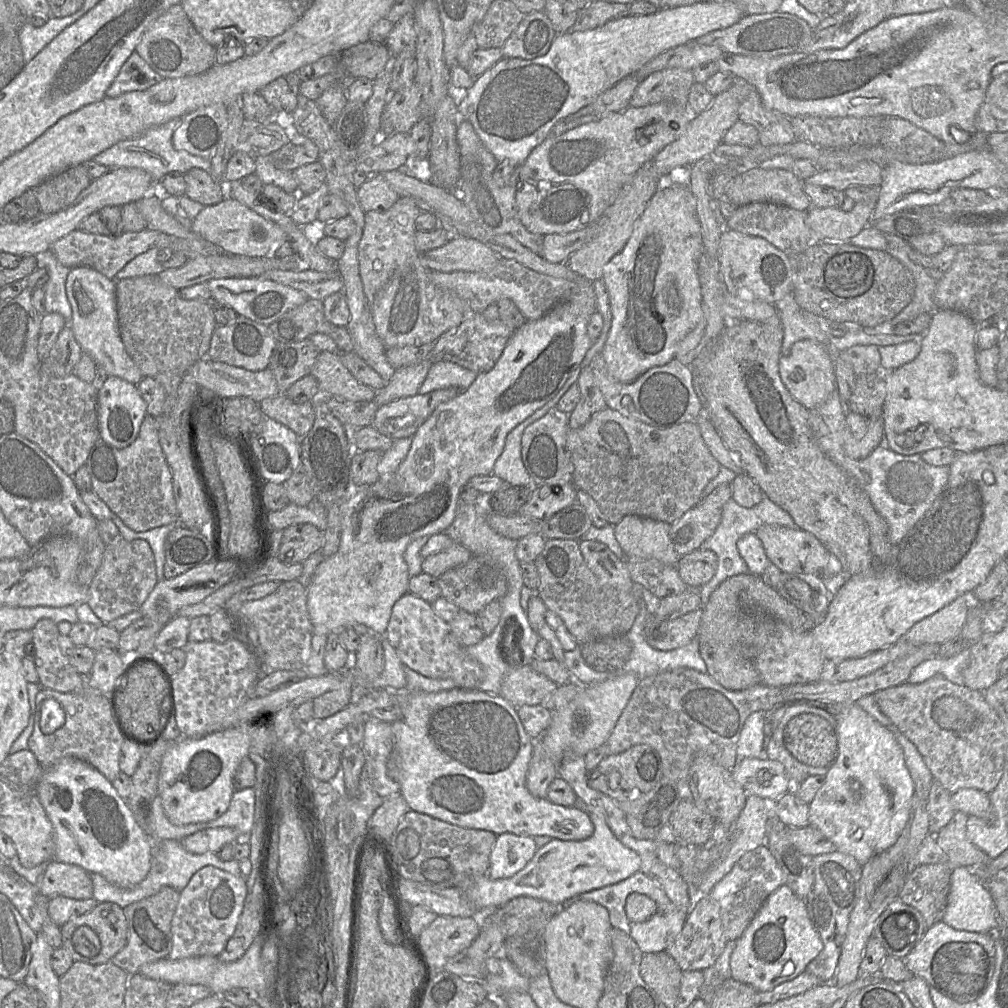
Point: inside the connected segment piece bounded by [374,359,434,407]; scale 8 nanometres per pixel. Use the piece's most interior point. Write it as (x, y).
(406, 381)

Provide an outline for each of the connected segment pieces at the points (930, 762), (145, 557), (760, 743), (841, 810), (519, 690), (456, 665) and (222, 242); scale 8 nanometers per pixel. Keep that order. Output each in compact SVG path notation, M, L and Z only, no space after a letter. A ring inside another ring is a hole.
M937 674L920 684L910 684L909 682L906 682L897 686L879 690L874 694L874 696L880 710L889 718L891 726L901 732L916 746L934 780L939 781L945 789L951 793L960 789L976 789L989 794L997 787L1003 774L1007 736L1000 717L988 704L981 692L970 689L964 685L954 684L941 674Z
M120 540L106 546L102 562L89 586L88 604L105 624L140 608L157 584L155 558L145 540Z
M765 712L751 713L741 730L737 743L737 762L745 758L758 758L764 754Z
M857 703L843 706L836 716L836 733L837 757L826 774L824 784L808 804L809 825L831 840L837 851L852 856L864 866L872 857L893 846L900 837L910 818L915 785L893 728L880 724Z
M509 664L500 695L515 707L533 706L542 703L558 687L558 684L535 671L530 664Z
M410 592L394 604L385 638L405 665L425 677L451 679L456 687L465 689L478 689L485 679L482 666L455 641L449 623L436 615L429 602Z
M230 196L214 205L205 206L190 225L190 230L211 242L224 253L247 257L273 256L274 251L288 241L277 224L260 216Z

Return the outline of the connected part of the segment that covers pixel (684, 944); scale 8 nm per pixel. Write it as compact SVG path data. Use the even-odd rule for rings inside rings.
M709 896L697 897L683 929L668 947L667 953L676 961L682 971L704 971L715 964L726 943L718 905Z

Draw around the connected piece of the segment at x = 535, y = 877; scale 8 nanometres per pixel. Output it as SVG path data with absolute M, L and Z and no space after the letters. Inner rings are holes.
M589 809L587 813L594 825L594 832L589 838L574 841L564 841L552 838L549 843L537 849L533 858L512 877L494 880L489 878L486 874L474 877L466 888L459 889L464 891L472 904L482 912L496 909L520 896L545 900L559 905L561 909L561 905L575 895L615 884L640 871L641 859L639 855L617 839L602 815L590 811Z

